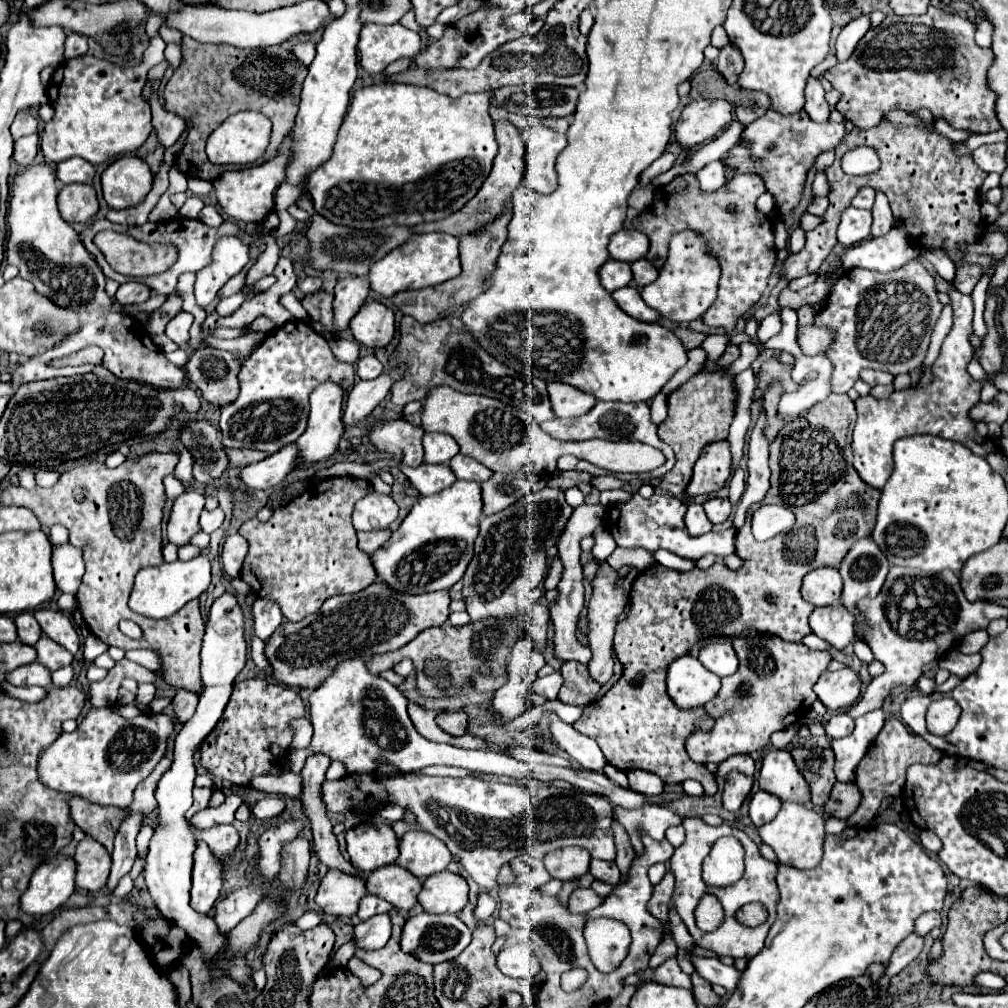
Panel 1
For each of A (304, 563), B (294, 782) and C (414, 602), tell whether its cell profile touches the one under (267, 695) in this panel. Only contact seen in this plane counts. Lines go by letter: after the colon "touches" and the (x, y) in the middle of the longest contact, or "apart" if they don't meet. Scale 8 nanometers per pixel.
A: apart
B: touches (254, 776)
C: touches (288, 685)

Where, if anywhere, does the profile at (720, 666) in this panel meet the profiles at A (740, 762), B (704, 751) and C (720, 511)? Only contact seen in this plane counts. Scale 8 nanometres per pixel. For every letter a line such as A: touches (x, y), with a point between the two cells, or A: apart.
A: apart
B: touches (736, 657)
C: apart

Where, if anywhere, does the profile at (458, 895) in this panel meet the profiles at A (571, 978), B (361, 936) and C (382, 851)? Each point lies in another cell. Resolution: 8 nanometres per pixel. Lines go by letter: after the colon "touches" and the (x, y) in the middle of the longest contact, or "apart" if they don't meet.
A: apart
B: apart
C: apart

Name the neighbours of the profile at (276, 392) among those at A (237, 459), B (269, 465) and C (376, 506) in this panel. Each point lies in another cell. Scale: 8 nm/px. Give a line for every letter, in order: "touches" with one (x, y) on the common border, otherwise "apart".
A: touches (250, 448)
B: touches (282, 447)
C: apart

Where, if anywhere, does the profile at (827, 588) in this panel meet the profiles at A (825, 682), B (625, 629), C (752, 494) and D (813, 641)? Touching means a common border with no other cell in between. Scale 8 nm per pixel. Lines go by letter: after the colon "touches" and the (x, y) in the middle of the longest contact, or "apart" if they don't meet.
A: apart
B: touches (802, 580)
C: apart
D: apart

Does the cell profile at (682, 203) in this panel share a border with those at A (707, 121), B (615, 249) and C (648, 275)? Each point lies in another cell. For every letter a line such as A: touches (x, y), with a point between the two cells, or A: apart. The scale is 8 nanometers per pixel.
A: apart
B: touches (647, 238)
C: touches (651, 264)

